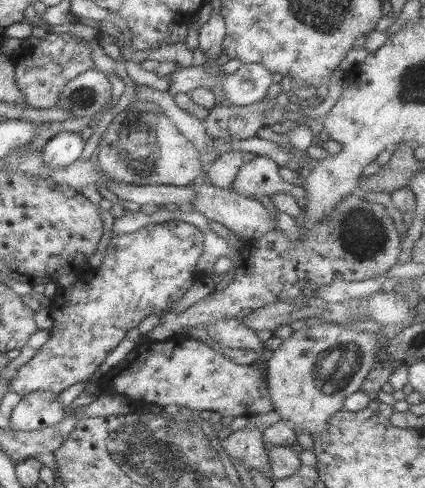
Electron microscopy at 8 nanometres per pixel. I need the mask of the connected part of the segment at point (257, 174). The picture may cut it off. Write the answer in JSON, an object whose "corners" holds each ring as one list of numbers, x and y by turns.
{"corners":[[256,155,254,159,244,162,237,170,235,178,229,184,230,190,245,196,249,194,289,194,303,202,305,199,304,188,284,182,277,174,277,164,267,155]]}

